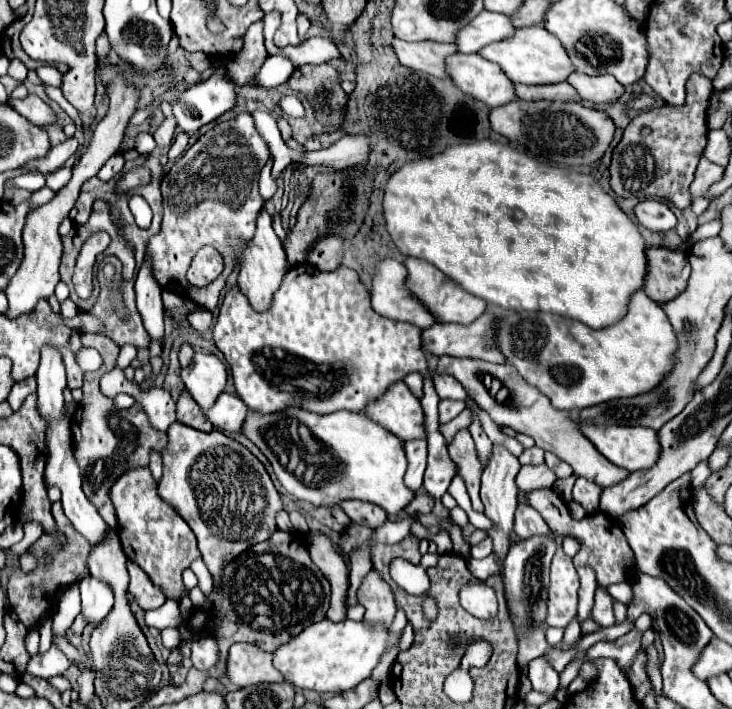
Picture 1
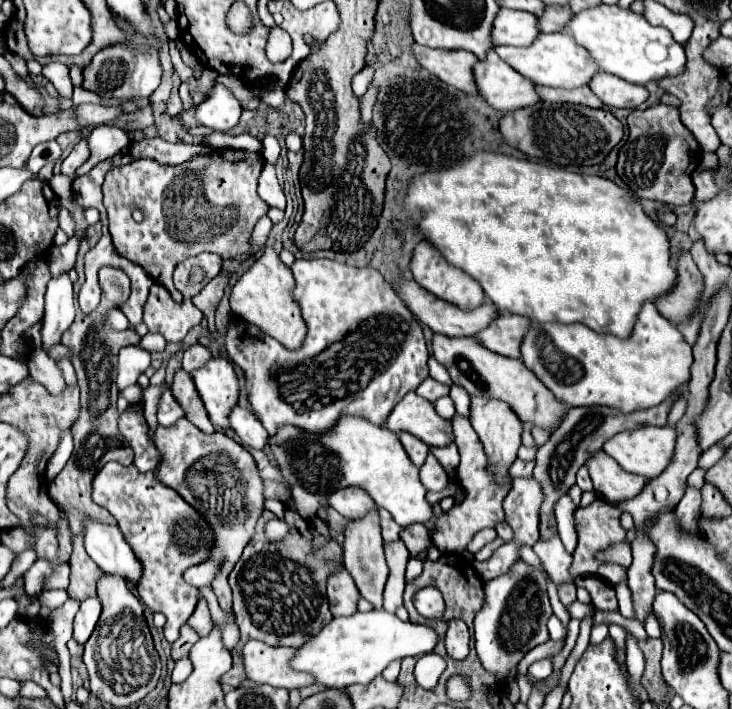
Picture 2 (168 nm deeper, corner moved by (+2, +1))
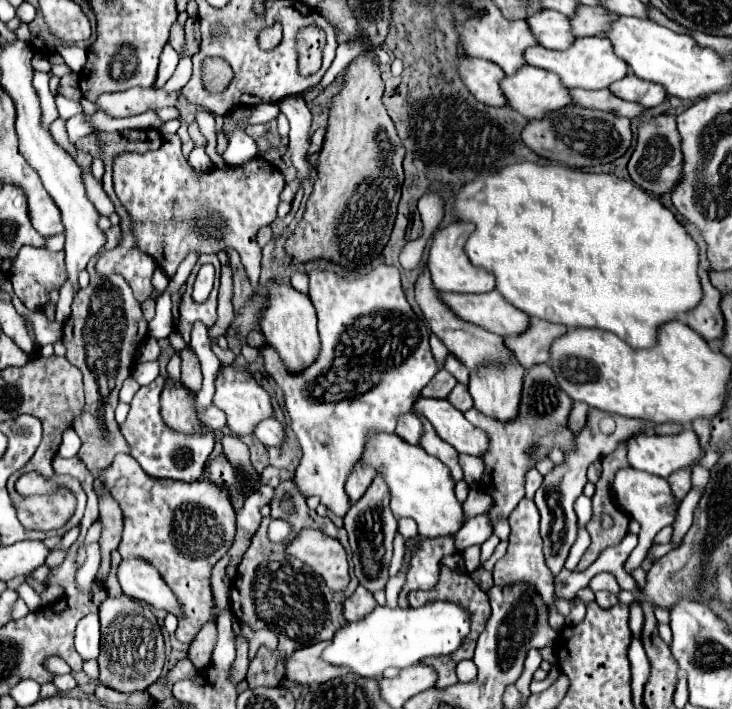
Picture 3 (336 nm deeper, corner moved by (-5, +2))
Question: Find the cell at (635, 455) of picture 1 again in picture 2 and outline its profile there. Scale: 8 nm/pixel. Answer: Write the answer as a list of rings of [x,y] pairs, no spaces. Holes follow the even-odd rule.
[[[643,425],[643,427],[631,429],[631,431],[621,431],[621,433],[613,435],[603,445],[603,451],[607,455],[611,455],[625,471],[635,473],[635,475],[643,475],[643,477],[651,479],[651,477],[657,477],[669,465],[673,449],[675,449],[675,437],[677,437],[677,433],[669,425],[665,425],[665,427]]]

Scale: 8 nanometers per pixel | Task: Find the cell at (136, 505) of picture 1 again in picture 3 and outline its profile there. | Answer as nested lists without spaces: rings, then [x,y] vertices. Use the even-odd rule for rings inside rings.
[[[118,454],[112,466],[100,474],[100,480],[104,480],[104,486],[124,512],[124,532],[118,552],[122,558],[142,558],[160,572],[184,608],[176,638],[192,642],[200,628],[214,618],[210,572],[228,552],[234,538],[236,514],[228,492],[210,480],[186,484],[150,478],[130,454]]]

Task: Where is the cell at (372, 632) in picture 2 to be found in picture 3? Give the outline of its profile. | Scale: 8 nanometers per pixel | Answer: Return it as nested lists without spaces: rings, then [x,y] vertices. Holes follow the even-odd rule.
[[[434,600],[420,608],[376,606],[364,620],[340,628],[322,658],[336,666],[348,666],[358,676],[378,678],[384,668],[406,668],[428,656],[446,656],[460,648],[470,632],[470,612],[446,600]]]

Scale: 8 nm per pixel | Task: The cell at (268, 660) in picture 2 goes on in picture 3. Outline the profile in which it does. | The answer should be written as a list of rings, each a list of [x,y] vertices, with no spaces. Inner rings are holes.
[[[316,642],[296,650],[286,664],[286,678],[298,684],[322,684],[348,674],[348,668],[334,668],[334,664],[322,660],[322,650],[326,646],[328,642]]]

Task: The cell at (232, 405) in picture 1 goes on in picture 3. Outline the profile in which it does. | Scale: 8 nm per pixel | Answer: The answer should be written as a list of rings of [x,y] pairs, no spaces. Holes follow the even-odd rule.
[[[268,418],[268,420],[262,420],[256,430],[254,430],[256,438],[264,444],[264,446],[282,446],[286,444],[286,430],[284,426],[274,420],[274,418]]]

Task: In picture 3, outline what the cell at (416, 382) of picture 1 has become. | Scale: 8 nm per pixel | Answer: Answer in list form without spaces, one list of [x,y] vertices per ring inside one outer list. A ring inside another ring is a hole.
[[[440,370],[440,372],[424,386],[422,396],[430,396],[430,398],[446,398],[454,384],[456,384],[456,378],[454,378],[448,370]]]

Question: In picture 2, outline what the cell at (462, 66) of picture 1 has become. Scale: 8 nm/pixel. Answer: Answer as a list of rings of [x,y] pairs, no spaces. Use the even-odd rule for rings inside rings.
[[[489,51],[485,61],[475,63],[473,77],[479,95],[503,113],[529,107],[539,101],[533,89],[535,83],[527,77],[521,77],[513,67],[499,59],[495,51]]]

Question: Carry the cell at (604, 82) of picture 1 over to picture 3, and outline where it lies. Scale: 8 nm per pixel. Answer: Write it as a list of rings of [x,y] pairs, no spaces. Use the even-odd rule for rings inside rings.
[[[628,74],[626,78],[614,82],[610,86],[610,92],[622,100],[636,102],[636,104],[642,104],[646,108],[654,108],[654,106],[662,104],[666,98],[664,86],[640,80],[636,74]]]

